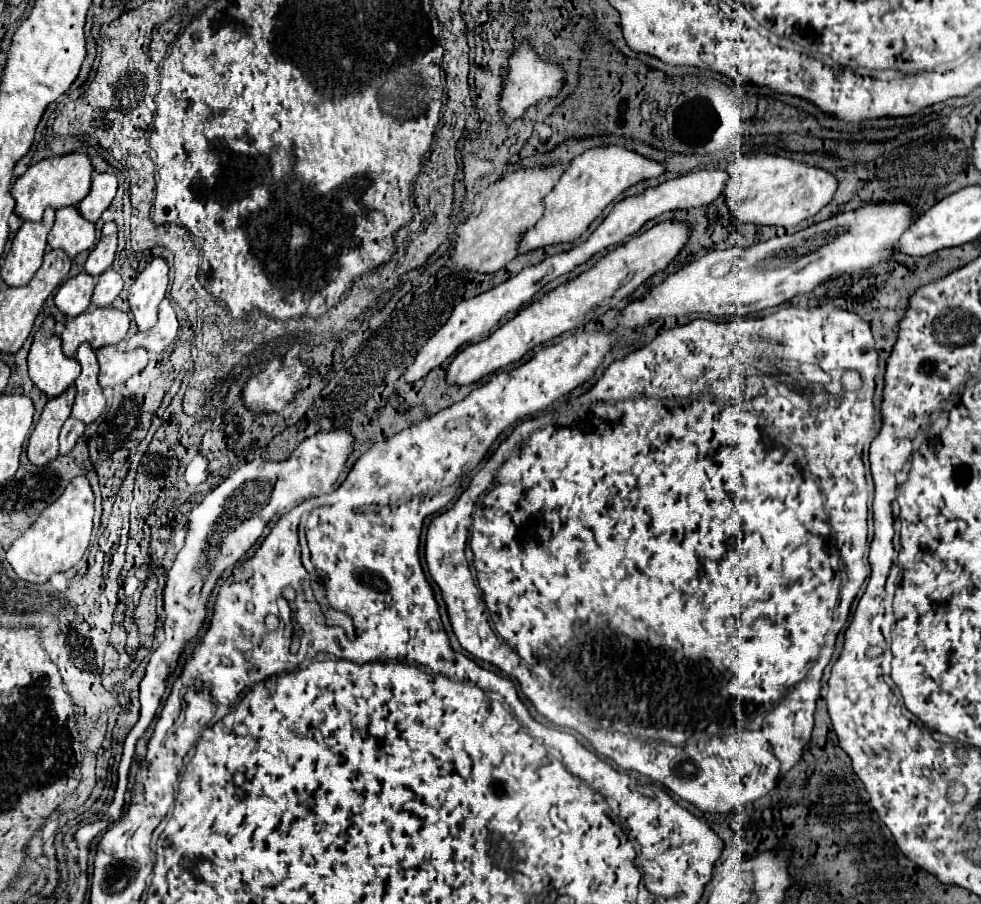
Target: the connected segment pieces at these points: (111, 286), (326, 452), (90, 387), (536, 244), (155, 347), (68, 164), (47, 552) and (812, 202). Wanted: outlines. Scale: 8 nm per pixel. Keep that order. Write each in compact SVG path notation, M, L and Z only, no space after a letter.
M113 268L105 270L99 278L97 278L97 286L93 290L93 304L99 308L111 306L113 300L119 296L123 288L123 280L119 276L119 272L115 272Z
M321 430L315 436L305 438L287 460L247 462L239 470L231 472L211 494L205 496L205 500L197 508L191 510L185 546L177 554L173 568L169 570L167 586L163 590L165 640L151 654L145 676L139 684L139 702L141 702L139 720L129 730L123 742L123 754L117 768L115 796L103 818L115 822L123 814L123 796L127 790L127 774L133 762L135 742L143 736L145 728L151 724L161 704L161 696L165 692L165 680L169 672L173 672L173 668L177 666L181 650L189 640L195 640L195 636L199 634L207 614L205 604L217 578L223 574L225 568L231 568L245 556L245 552L257 542L261 530L265 530L267 522L273 516L285 514L309 498L317 498L331 492L347 458L353 452L353 444L355 438L345 430Z
M87 342L79 346L75 356L77 356L83 370L81 370L79 378L75 380L77 398L75 398L71 416L75 416L77 420L81 420L85 424L91 424L105 412L105 396L103 396L103 390L97 382L99 364L97 364L95 350Z
M605 146L605 148L591 148L583 152L581 156L573 158L569 168L563 172L555 188L543 198L545 212L543 218L523 234L519 240L519 254L527 254L531 250L549 246L549 244L563 244L563 242L575 242L589 224L625 190L631 186L657 178L665 172L665 168L653 160L647 160L645 156L625 150L621 146Z
M165 298L159 304L159 320L157 320L157 324L151 330L147 330L147 332L137 332L135 336L131 336L127 340L127 350L143 346L145 350L159 354L169 344L175 342L177 328L179 328L179 324L177 324L177 318L175 318L175 310L171 308L169 300Z
M69 152L63 156L51 156L51 158L41 160L29 166L29 170L23 176L19 176L17 182L13 184L11 194L17 202L15 212L19 214L21 220L39 222L47 206L57 210L63 206L79 204L89 194L91 174L93 174L93 166L91 166L91 158L87 152Z
M75 476L65 492L47 506L31 528L17 538L7 550L7 562L13 566L19 578L35 584L43 584L55 572L67 572L81 558L89 546L93 530L93 490L85 476Z
M771 154L735 160L725 168L725 172L729 174L729 180L723 188L725 204L737 220L755 226L793 228L827 206L837 190L837 180L833 174Z

